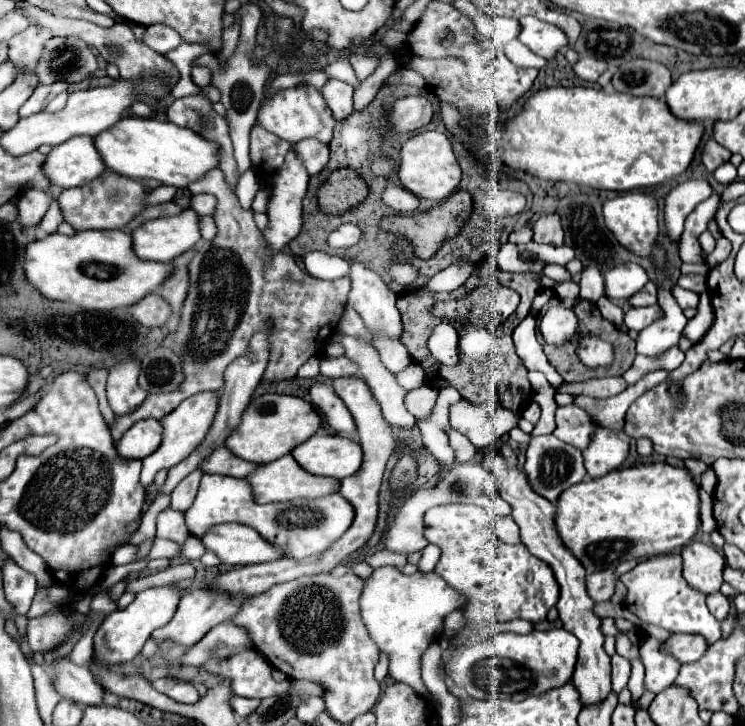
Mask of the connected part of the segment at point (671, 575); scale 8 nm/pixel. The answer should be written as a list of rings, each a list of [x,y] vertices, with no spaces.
[[[680,553],[672,555],[656,555],[656,559],[640,561],[632,571],[624,573],[620,581],[626,585],[626,609],[634,613],[642,627],[658,625],[666,627],[674,633],[700,633],[708,639],[708,643],[716,643],[722,637],[720,623],[706,607],[706,595],[688,587],[682,577],[682,557]]]

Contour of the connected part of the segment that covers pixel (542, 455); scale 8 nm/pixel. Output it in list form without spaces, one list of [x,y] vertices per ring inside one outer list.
[[[540,435],[540,437],[530,439],[530,445],[526,449],[524,471],[526,471],[534,491],[538,495],[550,499],[552,503],[556,503],[556,499],[560,497],[562,491],[566,491],[568,487],[580,483],[584,479],[584,475],[586,475],[580,449],[576,449],[576,447],[572,447],[568,443],[562,443],[554,435]]]

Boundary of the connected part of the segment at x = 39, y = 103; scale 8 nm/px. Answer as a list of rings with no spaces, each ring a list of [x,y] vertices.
[[[54,83],[54,85],[42,85],[36,87],[36,91],[32,93],[32,99],[28,99],[28,103],[24,103],[24,107],[20,109],[20,117],[28,117],[34,115],[38,111],[44,111],[44,107],[62,91],[66,91],[68,85],[66,83]]]

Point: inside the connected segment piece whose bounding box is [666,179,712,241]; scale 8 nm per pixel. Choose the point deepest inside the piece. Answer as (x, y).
(682, 199)

